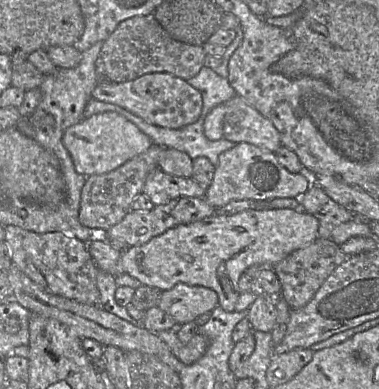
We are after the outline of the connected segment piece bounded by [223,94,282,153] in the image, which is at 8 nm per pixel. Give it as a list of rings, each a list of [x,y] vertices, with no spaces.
[[[236,95],[224,103],[223,138],[276,152],[282,143],[273,123]]]

